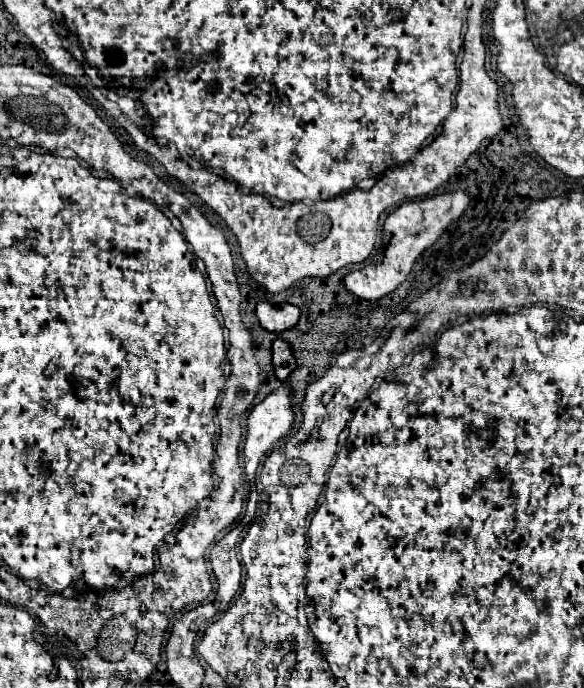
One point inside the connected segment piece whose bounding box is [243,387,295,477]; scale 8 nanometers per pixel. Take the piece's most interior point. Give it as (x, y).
(269, 421)

